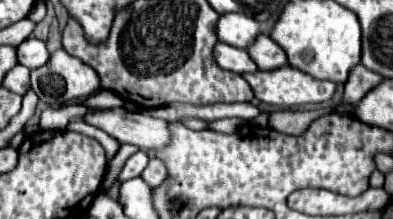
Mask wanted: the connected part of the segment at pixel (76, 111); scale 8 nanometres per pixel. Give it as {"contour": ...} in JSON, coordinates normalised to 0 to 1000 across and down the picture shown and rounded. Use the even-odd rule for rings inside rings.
{"contour":[[[158,479],[148,498],[122,489],[107,507],[97,571],[107,589],[168,589],[168,571],[183,534],[209,534],[219,516],[229,516],[229,498],[214,479]]]}

